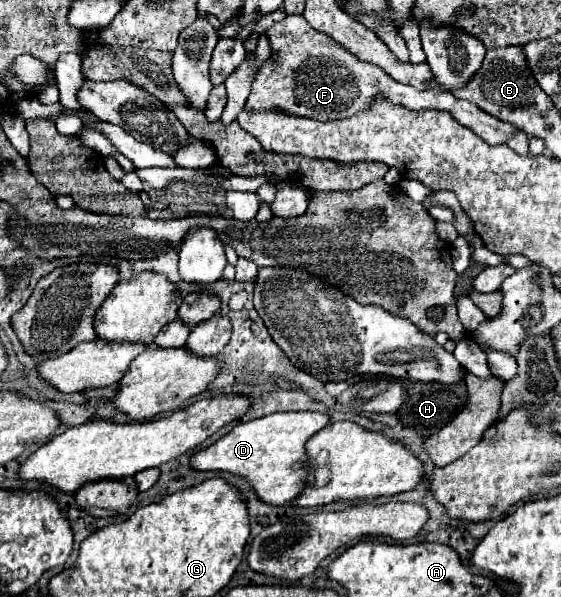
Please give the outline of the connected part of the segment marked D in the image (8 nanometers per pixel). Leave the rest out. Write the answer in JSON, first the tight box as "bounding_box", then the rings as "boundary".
{"bounding_box":[191,412,329,506],"boundary":[[[275,412],[257,420],[241,422],[215,444],[199,450],[191,458],[191,466],[195,470],[233,472],[247,478],[263,502],[277,506],[289,504],[301,494],[301,486],[307,486],[311,472],[305,462],[305,442],[329,422],[329,414],[323,412]]]}

